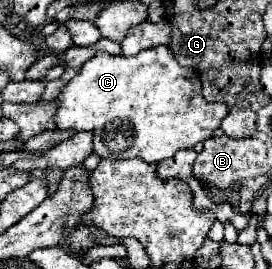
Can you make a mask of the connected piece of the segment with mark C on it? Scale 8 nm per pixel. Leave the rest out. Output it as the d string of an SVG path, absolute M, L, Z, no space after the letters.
M164 44L142 50L136 56L112 56L102 50L96 52L96 56L82 66L80 74L64 86L56 100L60 102L54 116L56 126L60 130L92 130L94 152L102 158L142 158L144 162L156 164L172 158L182 148L194 148L198 142L212 138L214 130L220 128L228 114L226 104L206 102L198 70L180 66L174 52Z

